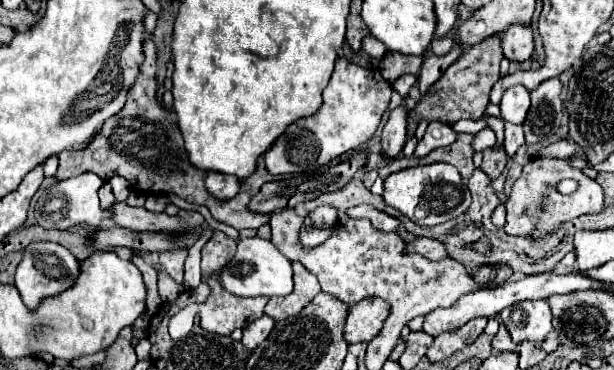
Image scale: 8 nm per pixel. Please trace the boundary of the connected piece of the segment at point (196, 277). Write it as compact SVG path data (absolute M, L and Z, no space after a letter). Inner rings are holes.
M206 227L206 231L202 233L202 239L196 241L188 251L188 259L186 259L186 265L184 265L184 287L186 289L194 289L200 285L202 281L202 273L200 273L200 249L202 245L212 237L212 231Z

